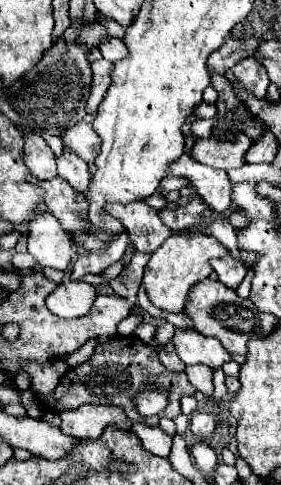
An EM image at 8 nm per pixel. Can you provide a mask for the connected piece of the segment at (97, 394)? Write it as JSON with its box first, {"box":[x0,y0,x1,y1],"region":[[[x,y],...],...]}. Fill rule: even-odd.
{"box":[41,336,195,426],"region":[[[117,336],[117,338],[111,338],[109,344],[97,344],[91,360],[69,370],[61,378],[55,392],[47,400],[43,400],[41,406],[61,412],[61,410],[79,408],[83,404],[111,404],[111,406],[121,406],[125,410],[125,414],[129,418],[133,418],[135,422],[145,422],[147,426],[157,426],[161,414],[143,418],[135,410],[135,396],[149,384],[149,378],[157,378],[157,384],[165,386],[169,392],[169,404],[163,412],[163,416],[167,416],[167,418],[175,418],[177,414],[181,414],[179,400],[183,396],[195,394],[195,388],[189,384],[187,374],[185,372],[175,374],[175,372],[165,370],[165,366],[157,358],[157,350],[153,346],[143,344],[137,336]]]}

